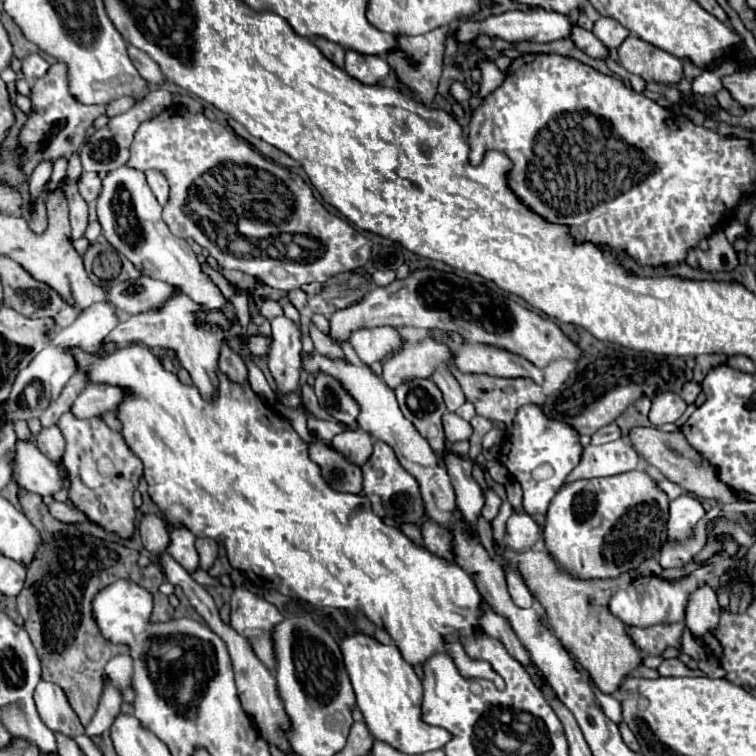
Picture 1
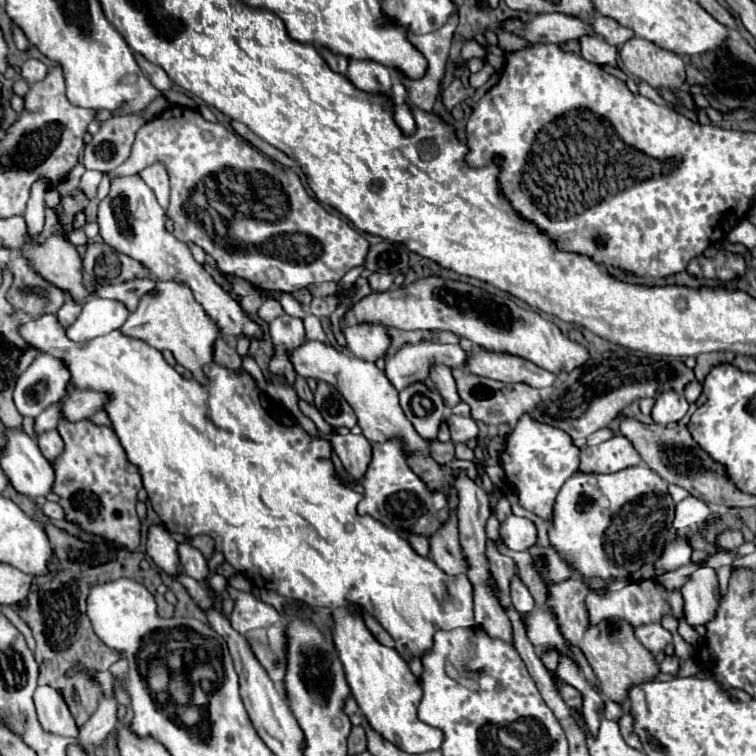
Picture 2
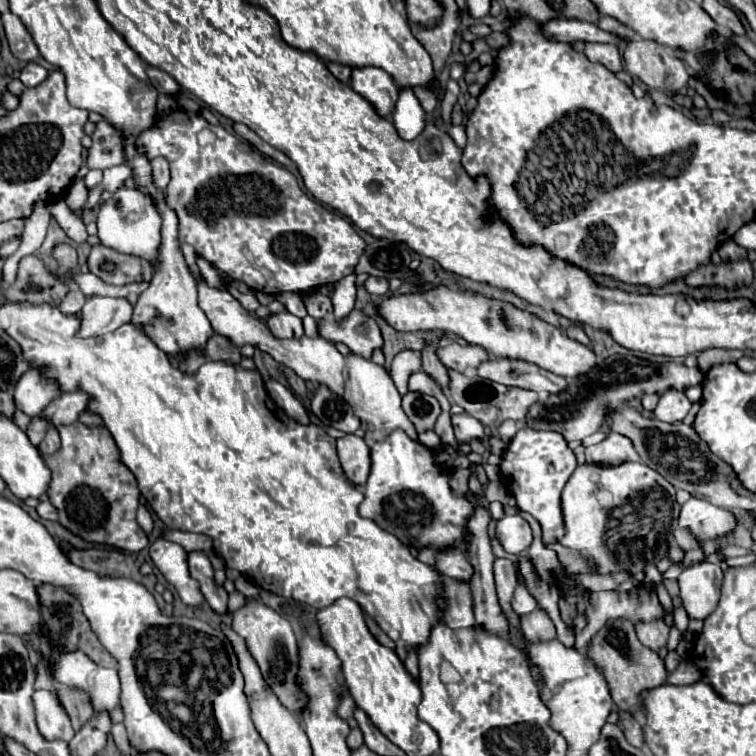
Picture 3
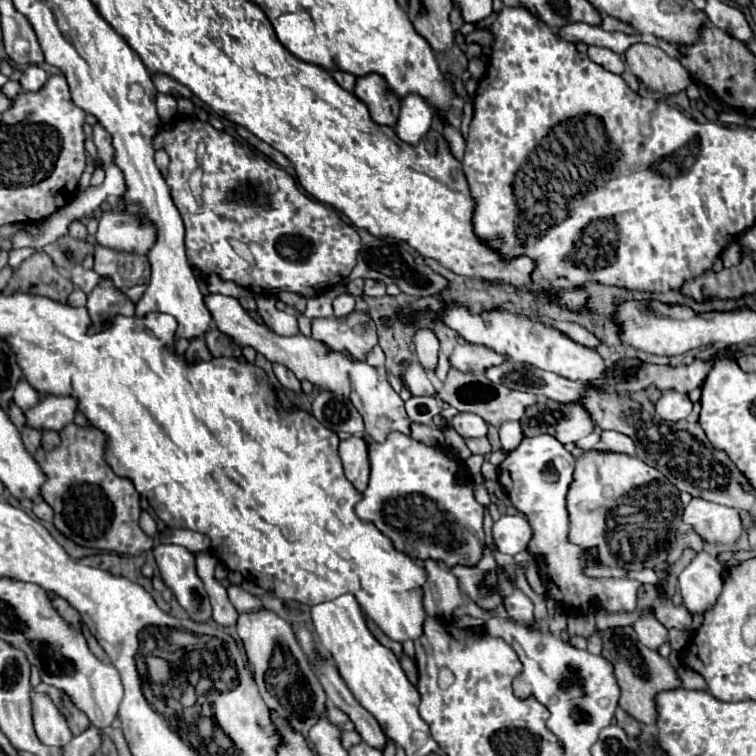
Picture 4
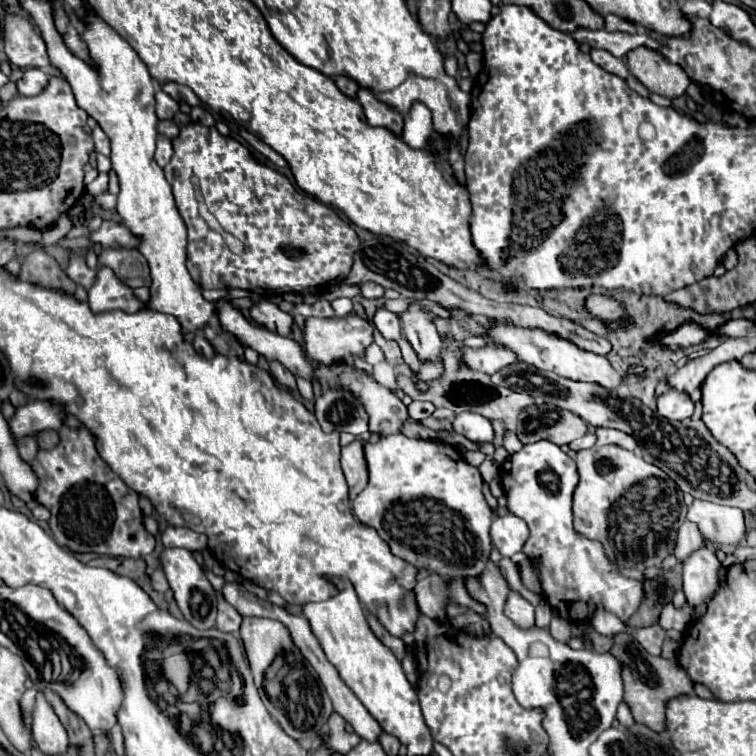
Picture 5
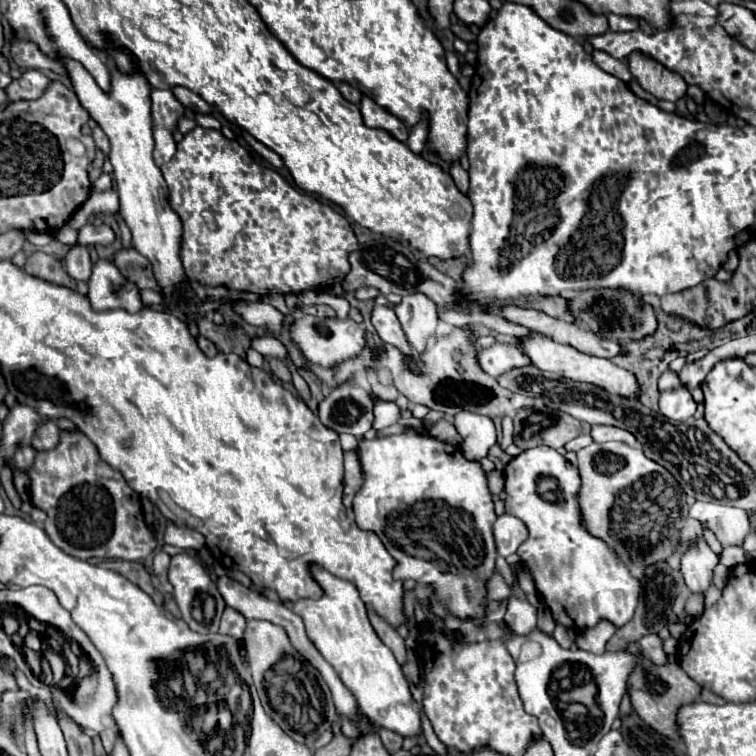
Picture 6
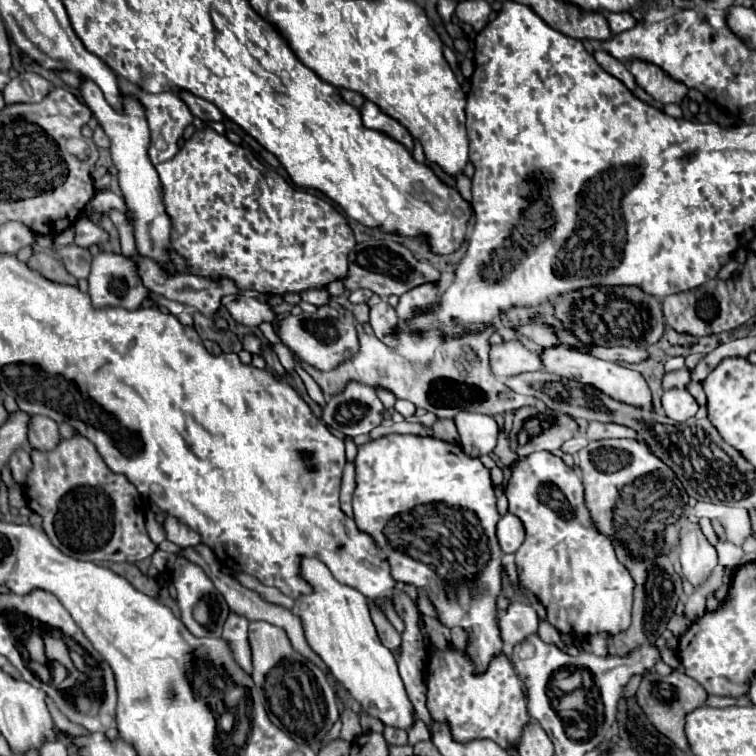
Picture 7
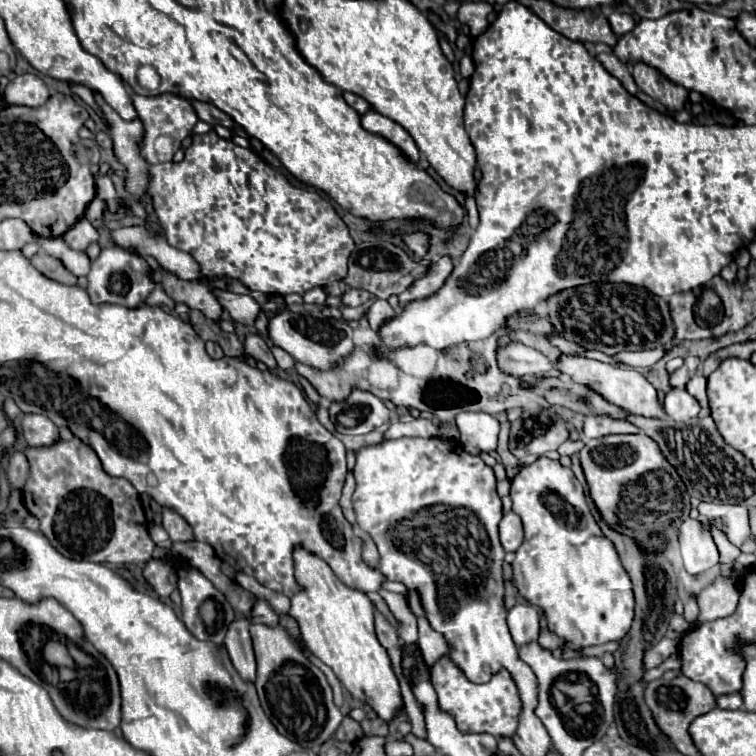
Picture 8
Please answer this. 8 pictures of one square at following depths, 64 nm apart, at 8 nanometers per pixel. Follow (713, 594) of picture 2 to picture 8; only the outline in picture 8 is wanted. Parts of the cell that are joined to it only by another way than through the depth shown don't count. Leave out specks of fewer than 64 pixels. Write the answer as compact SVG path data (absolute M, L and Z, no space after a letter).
M684 520L680 526L680 552L688 574L696 576L718 564L718 550L712 534L698 520Z

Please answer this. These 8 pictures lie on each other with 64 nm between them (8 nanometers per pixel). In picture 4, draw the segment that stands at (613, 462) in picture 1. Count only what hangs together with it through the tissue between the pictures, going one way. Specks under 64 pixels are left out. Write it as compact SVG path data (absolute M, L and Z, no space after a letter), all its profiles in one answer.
M612 430L602 432L602 440L594 446L594 450L598 450L598 452L622 452L628 456L636 456L634 442L628 436L620 434L620 432L612 432Z

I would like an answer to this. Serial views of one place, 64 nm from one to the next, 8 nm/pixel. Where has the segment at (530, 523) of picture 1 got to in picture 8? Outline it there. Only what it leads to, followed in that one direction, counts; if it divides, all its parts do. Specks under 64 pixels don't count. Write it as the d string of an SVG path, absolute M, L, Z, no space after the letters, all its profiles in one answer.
M508 512L504 514L504 518L500 520L500 542L504 546L506 552L516 552L518 546L524 540L524 532L522 532L522 520L518 514Z

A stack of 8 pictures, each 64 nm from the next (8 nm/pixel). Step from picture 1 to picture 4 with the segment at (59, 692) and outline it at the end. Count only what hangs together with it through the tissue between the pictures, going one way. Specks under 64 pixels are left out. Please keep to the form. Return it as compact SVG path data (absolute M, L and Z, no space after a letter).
M32 694L32 710L34 710L34 728L42 744L48 746L64 746L72 740L72 732L56 708L56 704L46 694Z

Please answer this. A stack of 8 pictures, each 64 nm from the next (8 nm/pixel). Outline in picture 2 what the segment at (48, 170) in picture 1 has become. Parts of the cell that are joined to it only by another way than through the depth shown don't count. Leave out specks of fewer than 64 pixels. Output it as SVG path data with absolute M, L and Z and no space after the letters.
M38 180L38 184L34 184L34 188L30 188L30 200L28 200L26 212L24 212L28 232L34 240L44 226L44 192L46 192L46 188L48 188L48 180Z

